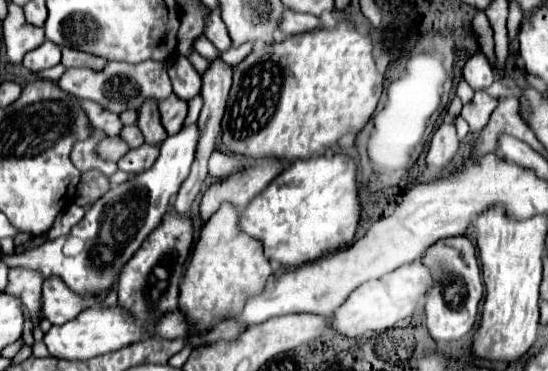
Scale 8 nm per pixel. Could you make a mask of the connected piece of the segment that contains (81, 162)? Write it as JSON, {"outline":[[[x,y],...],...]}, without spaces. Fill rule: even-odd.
{"outline":[[[93,129],[91,136],[81,143],[75,143],[71,151],[71,161],[79,171],[99,169],[105,175],[113,175],[113,163],[99,159],[96,153],[97,145],[105,138],[103,131]]]}

